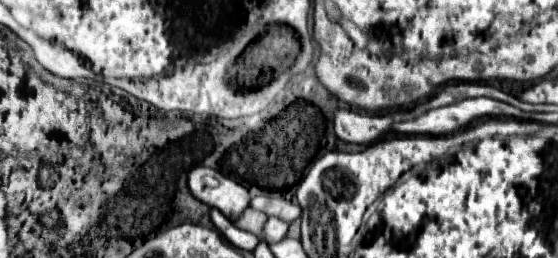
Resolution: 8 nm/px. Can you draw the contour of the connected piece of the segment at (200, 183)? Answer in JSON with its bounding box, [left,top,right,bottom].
[188,168,250,220]

